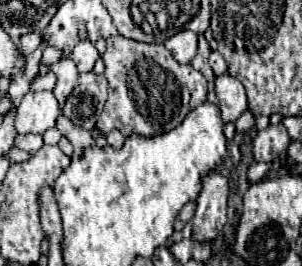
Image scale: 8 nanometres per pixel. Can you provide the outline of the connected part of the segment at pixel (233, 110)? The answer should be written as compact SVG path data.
M228 73L216 77L216 95L224 123L236 121L248 109L244 85L236 77L230 77Z

